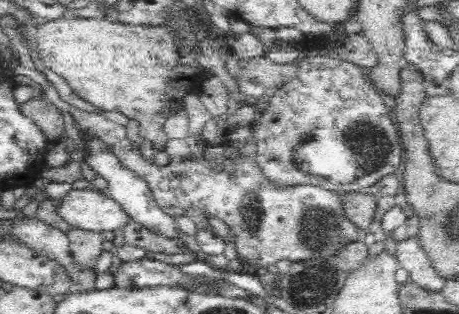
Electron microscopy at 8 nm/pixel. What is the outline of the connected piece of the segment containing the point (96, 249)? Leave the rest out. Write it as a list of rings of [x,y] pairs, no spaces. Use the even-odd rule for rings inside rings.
[[[72,228],[67,232],[73,270],[77,274],[95,272],[104,241],[100,233],[88,233]]]

